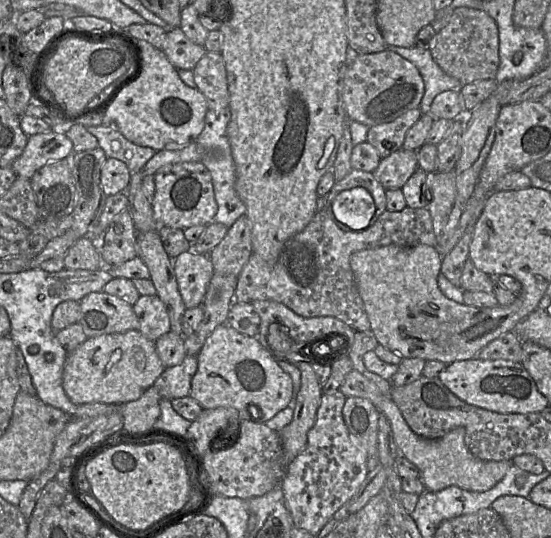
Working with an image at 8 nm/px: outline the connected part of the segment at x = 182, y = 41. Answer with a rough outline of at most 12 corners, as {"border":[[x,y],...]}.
{"border":[[180,27],[165,32],[163,52],[176,69],[192,71],[206,53]]}

